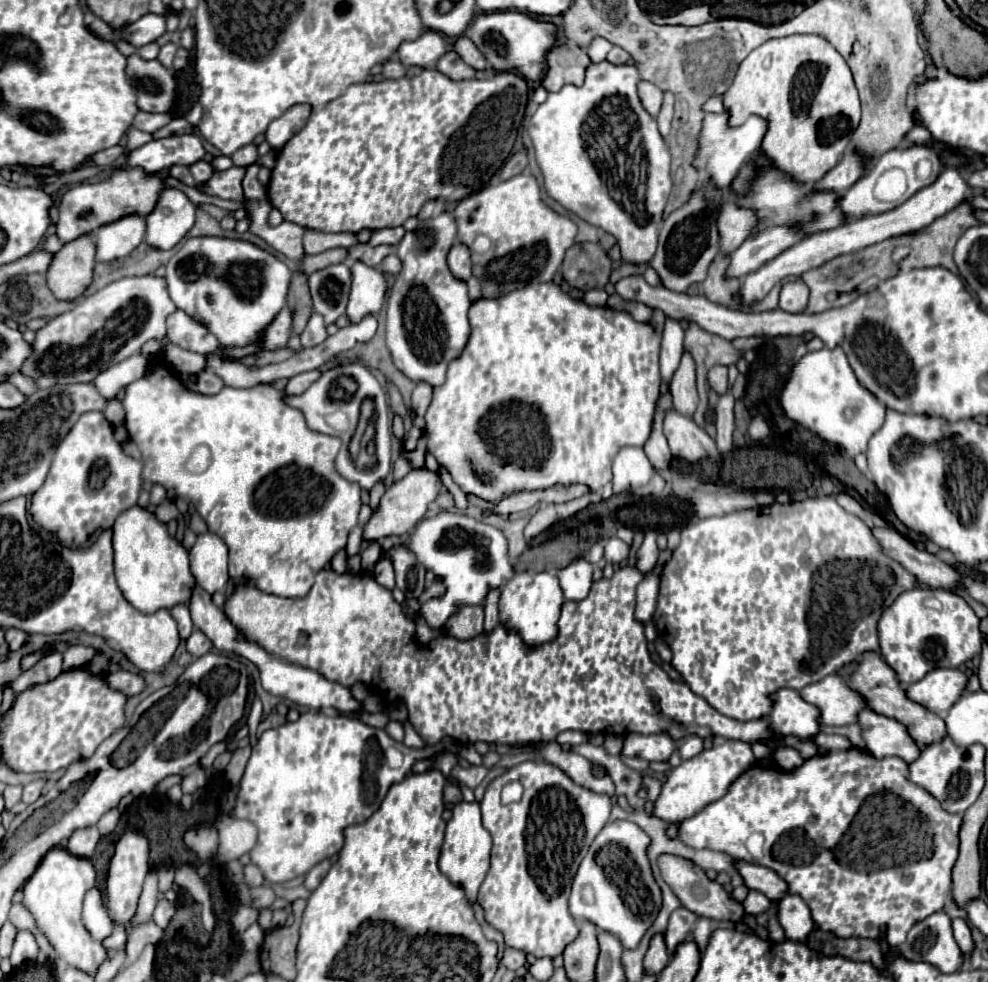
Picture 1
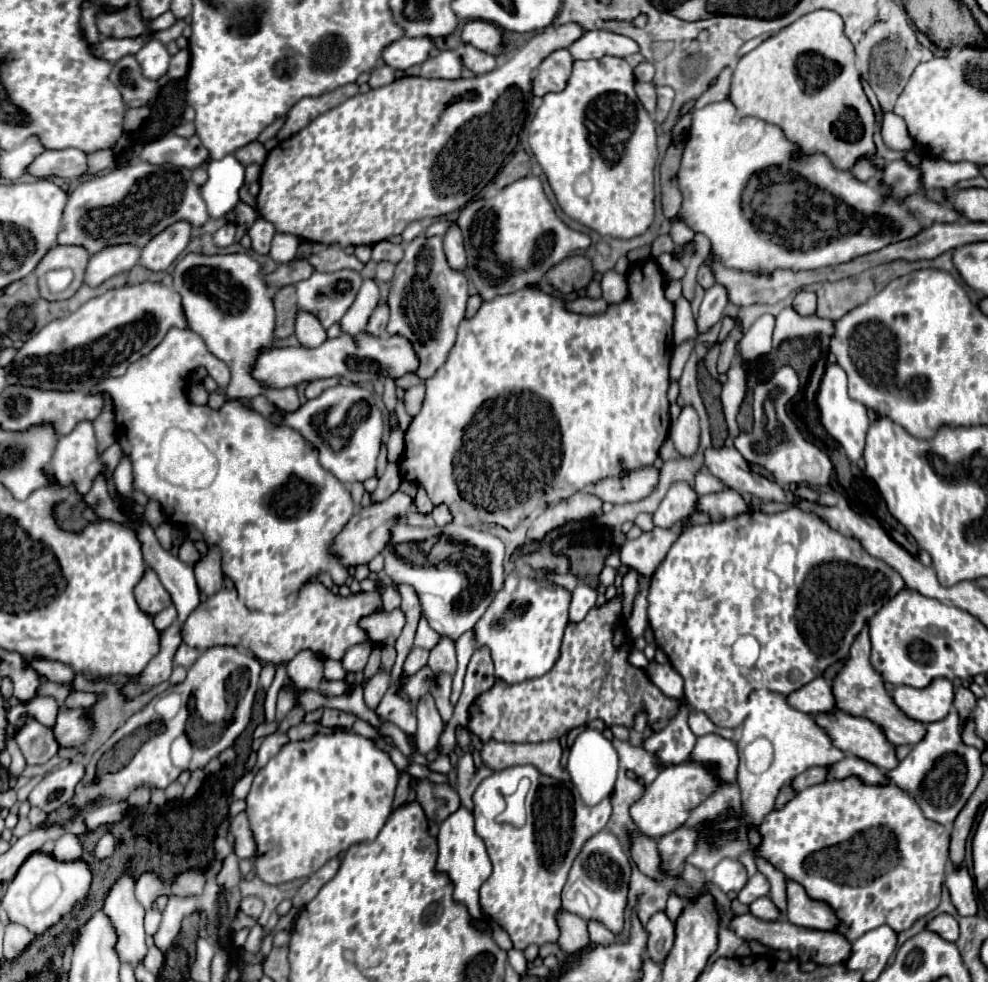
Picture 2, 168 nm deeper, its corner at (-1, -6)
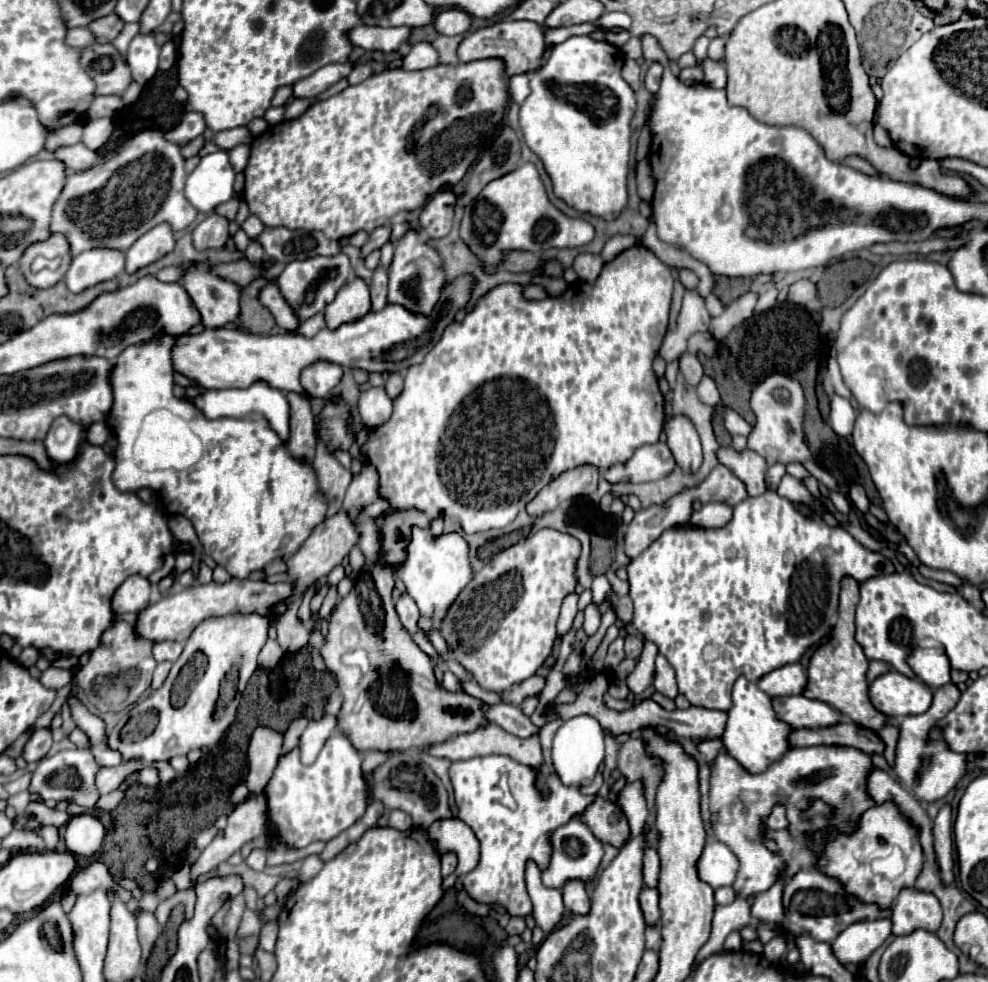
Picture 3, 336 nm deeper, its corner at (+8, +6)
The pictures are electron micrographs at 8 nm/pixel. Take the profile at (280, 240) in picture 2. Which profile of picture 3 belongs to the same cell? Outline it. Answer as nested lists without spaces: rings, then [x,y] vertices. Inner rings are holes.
[[[250,215],[250,217],[242,223],[242,229],[244,229],[244,231],[246,231],[246,235],[252,239],[252,237],[256,237],[256,235],[260,235],[260,233],[262,233],[264,225],[262,225],[262,221],[260,221],[256,215]]]

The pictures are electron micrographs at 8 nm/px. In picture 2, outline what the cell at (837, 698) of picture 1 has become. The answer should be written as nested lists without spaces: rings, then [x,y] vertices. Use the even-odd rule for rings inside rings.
[[[817,677],[815,681],[807,683],[805,687],[797,689],[787,697],[789,705],[797,711],[803,711],[807,715],[811,713],[831,713],[837,709],[835,695],[831,683],[827,683],[823,677]]]

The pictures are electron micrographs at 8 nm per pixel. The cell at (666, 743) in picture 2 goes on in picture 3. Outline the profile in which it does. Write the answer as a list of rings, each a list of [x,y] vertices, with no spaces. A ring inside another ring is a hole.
[[[658,653],[656,657],[656,671],[654,671],[654,687],[658,693],[662,693],[668,699],[676,699],[678,695],[678,687],[676,687],[676,677],[674,677],[674,669],[668,663],[668,659],[664,655]]]

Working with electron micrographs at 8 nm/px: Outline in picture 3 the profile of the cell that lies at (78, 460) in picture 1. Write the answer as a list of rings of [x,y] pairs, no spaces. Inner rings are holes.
[[[62,415],[62,417],[54,419],[54,423],[44,439],[44,447],[48,451],[48,457],[54,463],[66,463],[76,457],[80,439],[82,439],[82,425],[70,421],[68,417]]]

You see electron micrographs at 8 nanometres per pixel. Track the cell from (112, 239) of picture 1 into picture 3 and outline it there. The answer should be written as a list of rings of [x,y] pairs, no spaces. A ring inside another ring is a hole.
[[[92,249],[76,255],[64,277],[66,287],[72,293],[94,287],[102,281],[110,281],[124,271],[124,253],[112,249]]]

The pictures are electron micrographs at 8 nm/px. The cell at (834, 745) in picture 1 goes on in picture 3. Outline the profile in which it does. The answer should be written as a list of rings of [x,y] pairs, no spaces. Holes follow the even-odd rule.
[[[954,683],[938,687],[932,691],[932,705],[926,713],[908,715],[900,721],[900,741],[898,741],[898,749],[896,749],[894,771],[900,779],[900,785],[908,793],[914,793],[922,803],[930,803],[930,801],[944,797],[958,783],[958,779],[964,775],[966,755],[954,753],[952,749],[946,747],[944,741],[930,741],[928,739],[928,731],[936,725],[938,717],[944,717],[950,709],[954,709],[960,695],[962,695],[962,691]]]

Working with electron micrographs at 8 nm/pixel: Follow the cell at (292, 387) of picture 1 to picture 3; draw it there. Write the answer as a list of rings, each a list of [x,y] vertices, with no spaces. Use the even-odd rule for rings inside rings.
[[[314,361],[314,365],[302,369],[300,383],[310,397],[324,399],[330,393],[330,389],[334,389],[340,383],[342,371],[342,365],[334,365],[330,361]]]

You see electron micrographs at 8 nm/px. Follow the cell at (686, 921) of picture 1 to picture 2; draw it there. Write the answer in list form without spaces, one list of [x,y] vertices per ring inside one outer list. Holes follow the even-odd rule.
[[[671,895],[669,901],[667,901],[667,909],[665,909],[667,917],[675,923],[679,919],[679,913],[683,913],[683,909],[685,909],[685,901],[679,899],[677,895]]]

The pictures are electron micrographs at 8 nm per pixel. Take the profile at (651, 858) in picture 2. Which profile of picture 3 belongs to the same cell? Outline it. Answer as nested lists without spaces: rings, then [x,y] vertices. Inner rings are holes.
[[[596,795],[594,801],[578,817],[602,843],[610,843],[620,849],[628,841],[630,829],[626,817],[622,815],[622,809],[616,803],[602,799],[600,795]]]

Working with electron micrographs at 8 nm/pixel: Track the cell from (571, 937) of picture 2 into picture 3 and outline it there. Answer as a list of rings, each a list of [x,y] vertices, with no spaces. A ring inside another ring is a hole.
[[[534,861],[526,863],[526,891],[532,901],[534,921],[548,935],[558,925],[558,921],[562,919],[562,913],[564,913],[562,891],[542,885],[540,869],[538,869],[538,865],[534,865]]]

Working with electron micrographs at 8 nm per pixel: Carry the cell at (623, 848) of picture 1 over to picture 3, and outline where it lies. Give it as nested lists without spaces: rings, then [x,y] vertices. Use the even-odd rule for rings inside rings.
[[[572,817],[566,825],[550,833],[550,845],[552,845],[550,865],[542,869],[542,881],[546,887],[562,887],[568,879],[592,879],[604,855],[602,843],[578,817]]]

